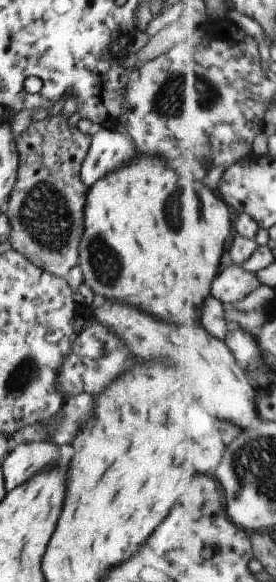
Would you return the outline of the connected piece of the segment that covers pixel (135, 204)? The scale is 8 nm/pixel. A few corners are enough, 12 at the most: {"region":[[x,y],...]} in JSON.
{"region":[[138,153],[88,188],[97,299],[199,322],[233,212]]}

